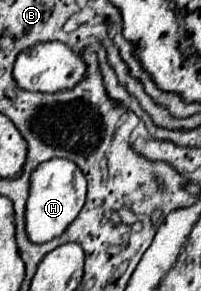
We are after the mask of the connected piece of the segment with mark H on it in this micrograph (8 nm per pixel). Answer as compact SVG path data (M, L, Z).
M53 158L41 162L29 178L29 198L25 204L25 230L31 242L49 242L63 234L63 230L77 218L85 204L87 180L83 172L67 158Z

